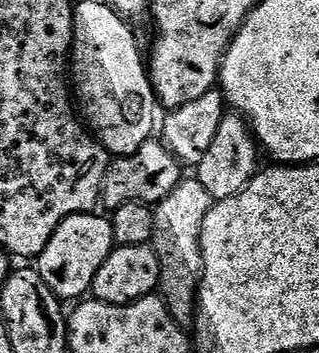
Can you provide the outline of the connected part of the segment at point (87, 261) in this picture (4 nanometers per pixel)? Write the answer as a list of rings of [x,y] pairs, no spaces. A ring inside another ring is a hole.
[[[97,215],[68,216],[55,230],[55,234],[51,234],[40,256],[36,257],[37,273],[62,302],[80,301],[92,289],[95,274],[99,274],[99,266],[103,266],[115,247],[112,223],[106,217],[104,220]]]

